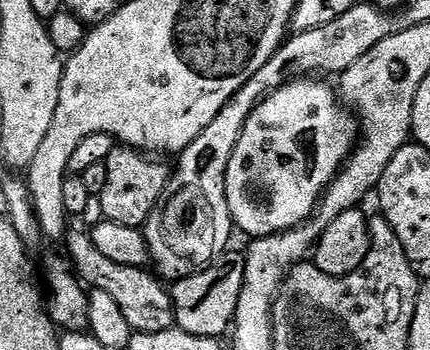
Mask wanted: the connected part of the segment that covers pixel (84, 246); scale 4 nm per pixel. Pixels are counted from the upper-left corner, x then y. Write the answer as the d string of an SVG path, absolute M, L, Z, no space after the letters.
M70 232L67 237L67 242L69 241L67 257L77 276L90 290L98 289L111 295L111 299L115 299L115 303L119 303L119 307L134 333L158 333L174 328L177 316L173 310L170 290L166 286L164 289L160 285L162 282L148 268L115 263L114 260L107 259L95 247L88 232L72 233Z

